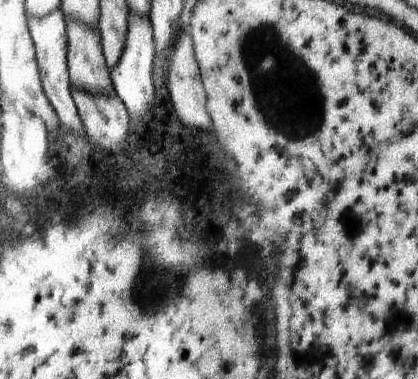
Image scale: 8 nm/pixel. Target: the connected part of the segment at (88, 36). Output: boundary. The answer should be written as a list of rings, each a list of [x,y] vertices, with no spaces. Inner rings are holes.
[[[67,20],[67,65],[74,89],[107,91],[112,89],[110,71],[105,63],[100,33],[77,20]]]

